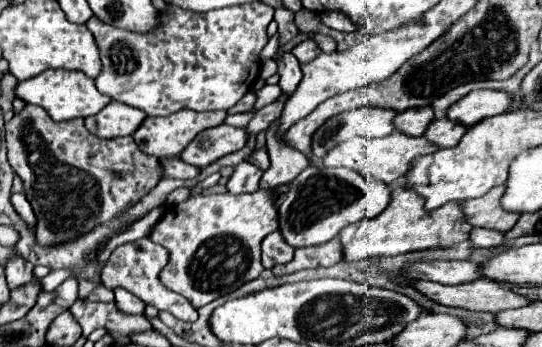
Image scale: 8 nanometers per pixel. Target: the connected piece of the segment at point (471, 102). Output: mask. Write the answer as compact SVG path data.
M473 90L461 102L455 102L449 108L447 118L453 122L461 122L465 126L473 126L483 118L491 118L509 110L513 96L501 90Z

